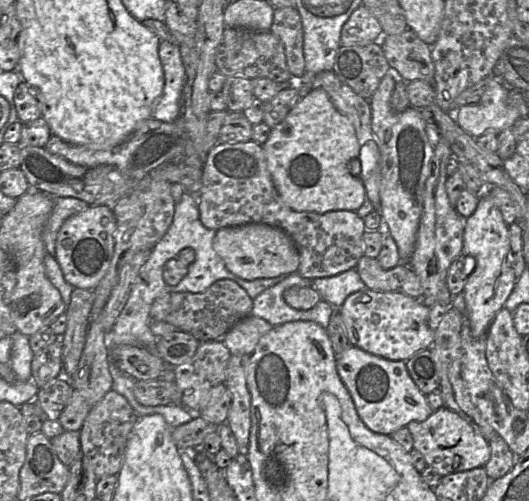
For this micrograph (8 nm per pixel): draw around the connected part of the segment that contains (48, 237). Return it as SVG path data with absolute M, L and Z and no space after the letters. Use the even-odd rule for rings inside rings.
M53 197L53 209L43 230L42 238L46 252L55 256L55 241L58 231L64 221L77 214L90 205L83 200L74 197Z

